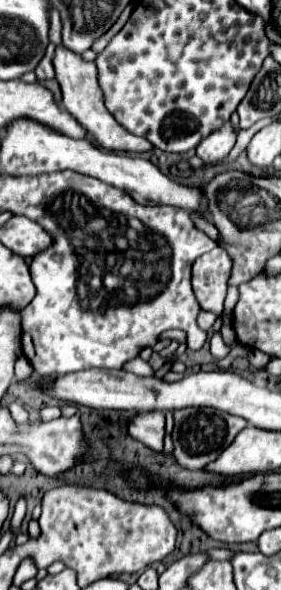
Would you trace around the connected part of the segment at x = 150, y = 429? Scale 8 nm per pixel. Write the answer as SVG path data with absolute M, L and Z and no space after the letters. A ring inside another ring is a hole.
M163 412L137 414L129 422L129 436L143 442L147 448L151 448L155 452L163 452L163 438L165 438L165 416L163 416Z

